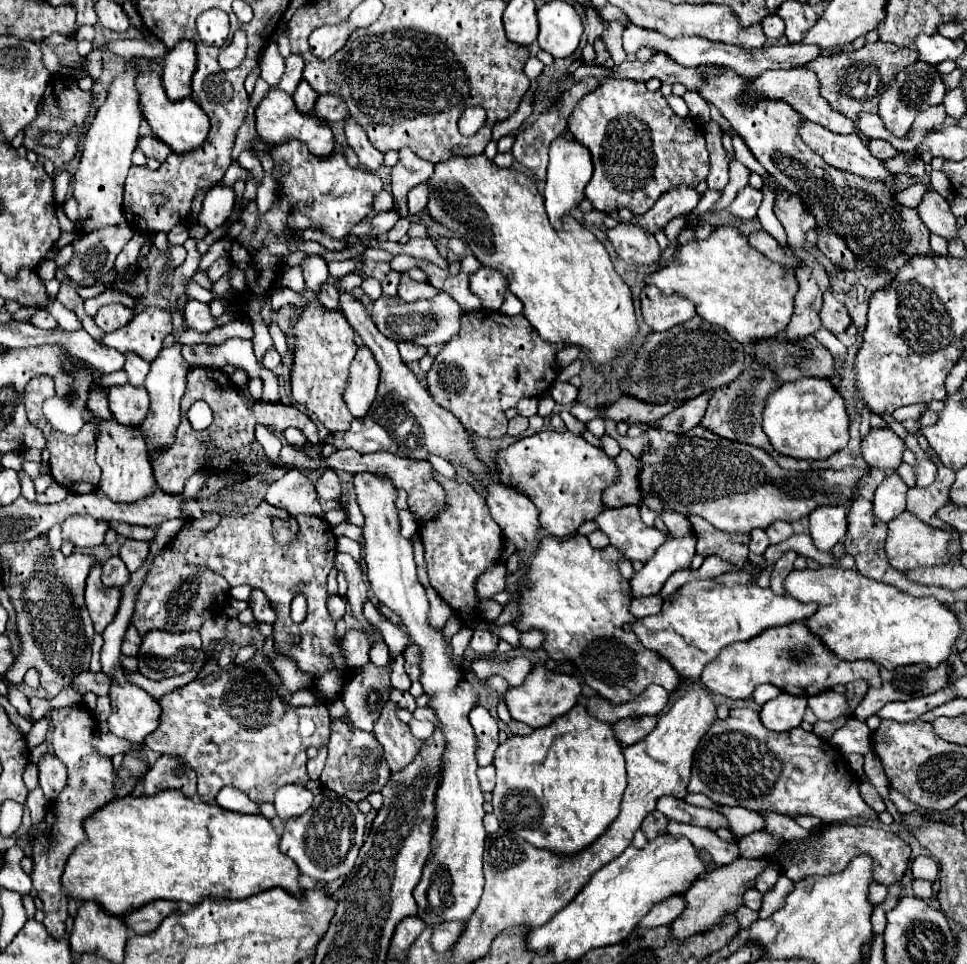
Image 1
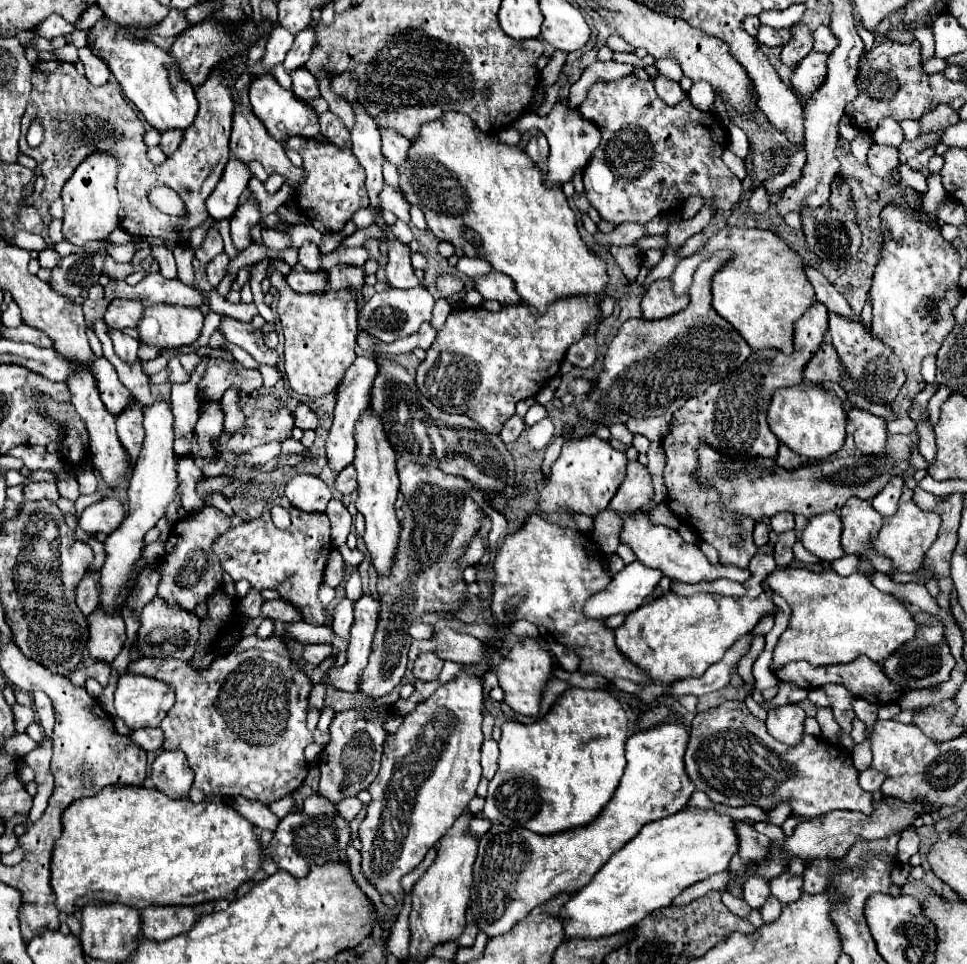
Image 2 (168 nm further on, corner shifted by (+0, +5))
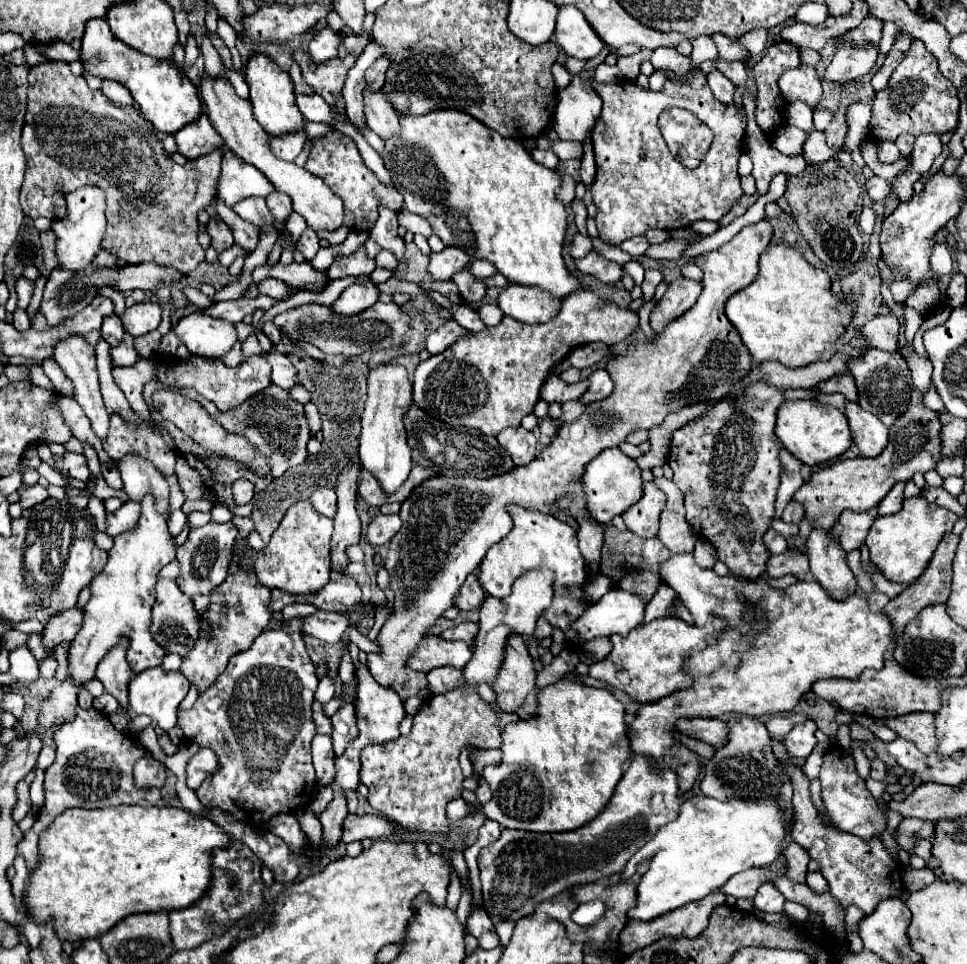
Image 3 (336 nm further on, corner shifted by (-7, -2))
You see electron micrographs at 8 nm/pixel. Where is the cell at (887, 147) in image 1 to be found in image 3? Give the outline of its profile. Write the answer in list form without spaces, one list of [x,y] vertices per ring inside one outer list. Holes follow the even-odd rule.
[[[875,176],[875,178],[867,180],[865,188],[867,188],[867,194],[869,194],[873,200],[883,200],[883,198],[891,192],[891,182]]]

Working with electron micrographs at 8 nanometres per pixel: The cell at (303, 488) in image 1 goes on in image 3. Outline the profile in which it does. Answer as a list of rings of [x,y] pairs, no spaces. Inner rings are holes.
[[[317,488],[311,498],[309,498],[311,506],[315,512],[327,516],[327,518],[333,518],[335,516],[335,510],[337,510],[337,496],[331,488]]]

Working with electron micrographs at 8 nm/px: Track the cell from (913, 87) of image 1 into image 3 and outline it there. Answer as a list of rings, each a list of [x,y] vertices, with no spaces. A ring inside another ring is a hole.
[[[879,142],[877,154],[879,154],[879,160],[885,162],[885,164],[893,164],[893,162],[897,162],[901,158],[901,152],[895,146],[895,142]]]

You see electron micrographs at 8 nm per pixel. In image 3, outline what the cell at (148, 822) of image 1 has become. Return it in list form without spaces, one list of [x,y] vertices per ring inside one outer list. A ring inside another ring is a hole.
[[[123,804],[97,810],[69,808],[57,816],[51,828],[39,838],[43,864],[35,876],[29,876],[25,906],[35,920],[55,918],[55,930],[61,940],[99,938],[119,920],[139,912],[183,910],[199,902],[211,888],[213,850],[229,848],[233,838],[213,820],[195,816],[183,808]]]

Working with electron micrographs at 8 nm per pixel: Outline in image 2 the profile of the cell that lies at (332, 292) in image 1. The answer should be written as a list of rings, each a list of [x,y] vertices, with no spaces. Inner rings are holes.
[[[290,271],[286,275],[286,283],[292,291],[296,293],[322,293],[322,285],[324,285],[324,279],[326,279],[326,273],[296,273],[296,271]]]

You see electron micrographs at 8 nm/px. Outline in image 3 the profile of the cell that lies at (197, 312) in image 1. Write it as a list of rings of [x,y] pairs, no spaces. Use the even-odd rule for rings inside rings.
[[[271,348],[267,352],[261,352],[259,356],[265,358],[273,366],[271,380],[273,380],[275,386],[279,386],[279,388],[291,388],[293,384],[297,384],[295,368],[293,368],[291,360],[287,356],[283,356],[277,348]]]

